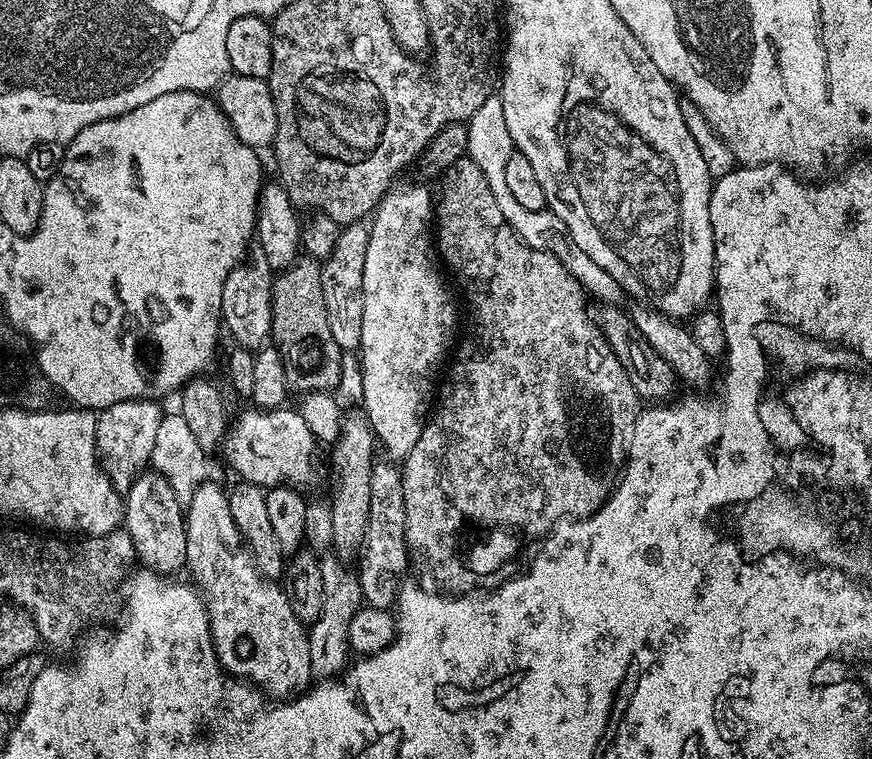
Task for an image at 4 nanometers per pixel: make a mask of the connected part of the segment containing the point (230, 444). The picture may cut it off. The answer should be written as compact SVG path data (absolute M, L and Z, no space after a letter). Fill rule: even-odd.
M255 406L231 421L224 438L222 453L228 464L245 484L258 484L265 489L284 486L301 486L308 480L308 456L318 449L316 435L306 426L295 407L285 406L265 410Z

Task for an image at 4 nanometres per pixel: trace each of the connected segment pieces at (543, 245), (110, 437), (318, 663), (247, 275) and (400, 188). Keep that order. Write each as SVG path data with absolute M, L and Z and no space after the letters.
M494 94L488 98L474 112L466 125L468 128L467 155L482 170L483 176L490 185L494 202L501 209L502 216L507 224L519 234L520 240L532 249L539 252L548 252L562 261L567 268L567 272L583 285L585 293L589 297L594 296L600 301L598 303L609 307L621 305L624 302L622 300L626 298L624 289L618 286L618 282L615 282L614 278L606 273L602 266L598 266L592 258L587 257L579 249L578 244L574 242L574 238L570 237L566 224L549 208L542 211L523 209L515 200L515 197L511 195L510 190L507 189L506 163L509 162L515 152L515 144L513 138L510 137L510 130L506 127L506 117L503 116L502 102L499 95Z
M155 399L147 400L119 400L114 406L103 409L96 418L96 451L100 457L100 464L112 480L117 492L127 494L130 486L137 480L141 472L149 467L154 450L154 438L158 438L158 426L165 413L159 408Z
M328 554L320 561L322 574L322 614L308 628L310 642L310 666L312 675L317 681L330 680L339 677L349 667L350 649L348 635L350 634L350 618L362 607L364 595L360 589L360 577L352 572L347 563L335 554Z
M259 246L249 251L246 259L239 264L226 278L226 286L222 286L222 317L223 327L232 335L232 344L241 348L259 350L269 343L272 334L272 281L274 273L266 262L266 254Z
M397 183L380 200L370 220L370 246L366 246L366 270L363 271L362 338L358 349L360 392L364 395L362 411L370 422L373 437L388 447L393 456L389 457L396 462L403 461L410 450L414 450L414 442L418 442L422 434L425 417L429 415L438 392L436 375L442 372L440 359L449 355L457 339L456 304L444 289L444 280L436 269L434 196L428 193L427 183L419 183Z

